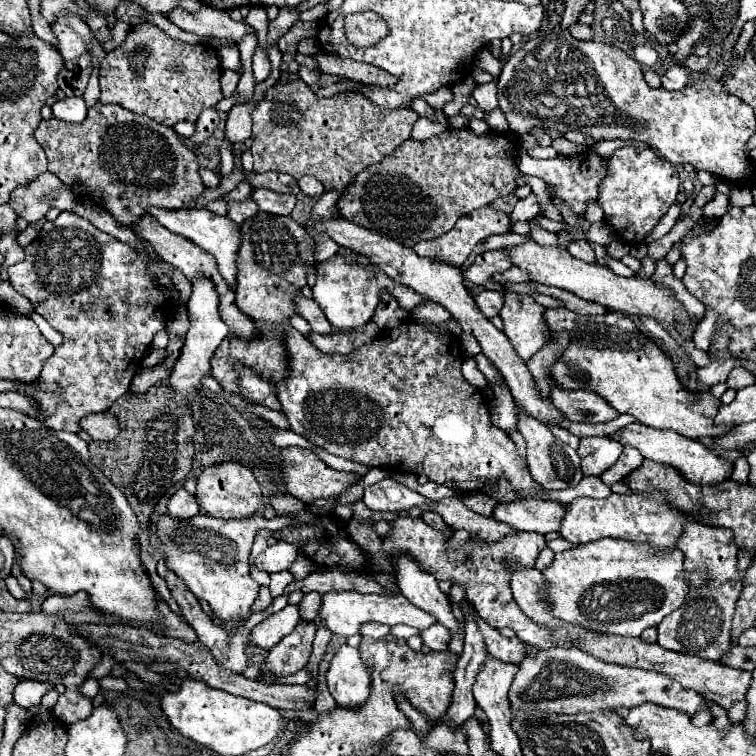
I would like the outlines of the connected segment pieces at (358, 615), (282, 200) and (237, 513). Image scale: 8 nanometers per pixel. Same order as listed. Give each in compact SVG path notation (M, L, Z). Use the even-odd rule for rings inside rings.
M329 592L323 596L319 618L325 622L325 628L329 628L337 636L353 636L359 632L359 626L365 622L379 622L387 626L395 624L407 624L417 630L425 630L437 620L423 612L421 608L413 606L407 598L399 596L381 596L381 594L359 594L359 592Z
M255 188L251 192L251 198L257 202L259 210L269 212L269 214L291 214L295 206L295 196L293 194L275 194L271 190Z
M221 462L201 470L197 478L197 494L199 506L209 514L223 520L231 518L249 518L257 510L263 508L263 496L259 490L259 482L255 480L253 472L239 462Z

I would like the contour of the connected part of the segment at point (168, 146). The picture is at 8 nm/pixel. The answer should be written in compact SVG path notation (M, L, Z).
M97 102L89 108L87 118L81 124L67 124L61 120L41 120L35 138L39 146L45 150L49 160L49 170L77 196L81 194L87 202L95 202L103 206L115 220L121 224L133 224L139 220L149 206L163 210L179 210L187 208L203 190L203 182L199 176L199 164L193 150L185 148L179 140L177 132L169 126L153 122L147 116L139 116L127 112L117 104L101 104Z

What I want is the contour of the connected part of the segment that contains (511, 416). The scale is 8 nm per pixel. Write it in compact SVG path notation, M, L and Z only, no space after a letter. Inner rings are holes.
M491 384L491 388L495 390L495 400L491 404L491 422L505 432L517 430L517 410L509 388L505 384Z

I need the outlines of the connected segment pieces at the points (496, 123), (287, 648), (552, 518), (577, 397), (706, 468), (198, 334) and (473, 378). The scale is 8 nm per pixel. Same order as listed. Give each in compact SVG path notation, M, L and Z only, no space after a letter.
M495 108L495 112L485 112L485 122L489 124L491 130L497 130L497 132L507 132L509 130L507 118L503 116L501 108Z
M299 622L295 630L269 650L267 668L263 668L263 682L295 674L305 668L311 656L311 644L315 638L315 622Z
M517 500L509 506L497 506L493 512L493 518L499 522L505 522L517 530L525 532L559 532L559 524L563 520L563 512L567 510L561 502L549 502L549 500Z
M553 388L549 400L573 422L609 422L619 416L601 396L587 390Z
M633 422L633 424L625 426L621 440L623 440L623 444L637 448L645 458L677 468L689 482L695 482L695 484L715 486L723 480L731 478L731 474L733 474L733 462L715 456L705 444L691 440L687 436L681 436L675 430L655 430L655 428L643 426L641 422Z
M199 276L199 280L193 280L191 284L193 284L193 292L191 292L191 298L187 300L191 328L187 332L181 356L175 362L175 370L171 372L171 378L169 378L169 384L175 390L175 400L181 404L189 404L189 398L197 396L197 392L201 388L201 378L207 372L211 372L209 360L211 360L217 344L225 336L229 336L229 328L227 328L227 324L223 324L223 320L219 316L219 296L217 296L211 280L207 280L205 276Z
M465 358L465 362L463 362L463 376L465 376L465 380L469 384L473 384L477 388L485 388L487 386L485 376L479 372L479 368L475 364L475 358Z

